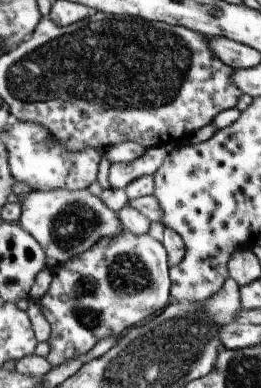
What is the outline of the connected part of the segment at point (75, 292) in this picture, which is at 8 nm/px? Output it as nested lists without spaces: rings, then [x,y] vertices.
[[[123,229],[116,236],[98,240],[86,252],[53,268],[50,290],[40,298],[39,305],[51,326],[50,337],[47,340],[50,352],[46,357],[51,368],[60,366],[68,360],[80,358],[102,339],[118,339],[142,320],[150,318],[154,312],[168,306],[171,285],[169,268],[167,252],[161,242],[150,235],[136,236],[128,229]]]

